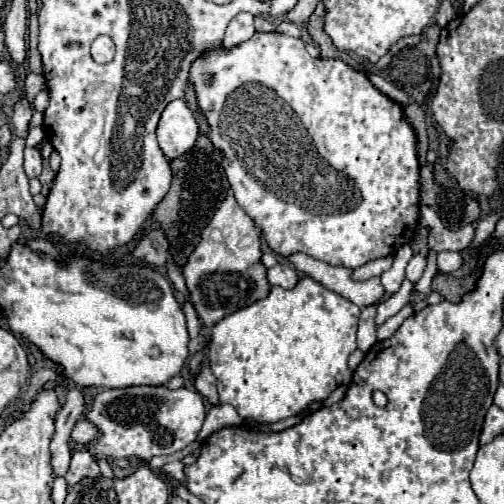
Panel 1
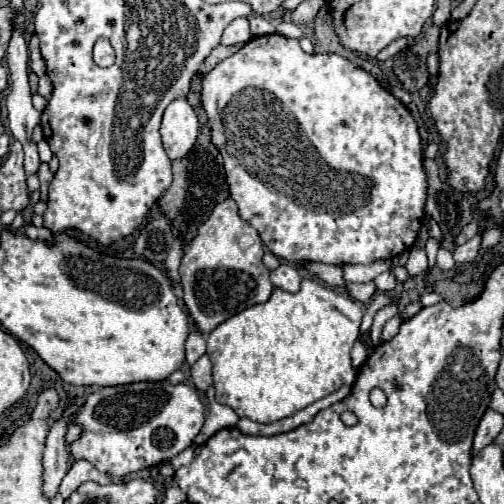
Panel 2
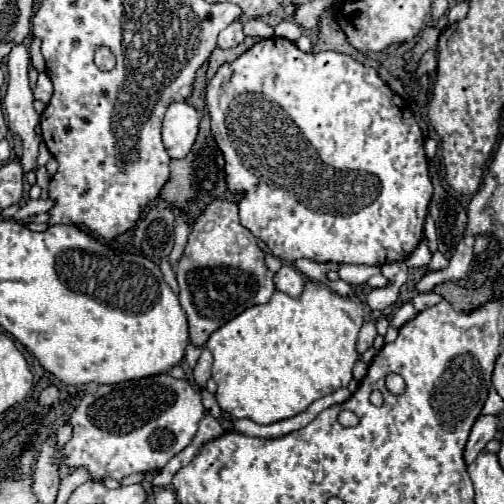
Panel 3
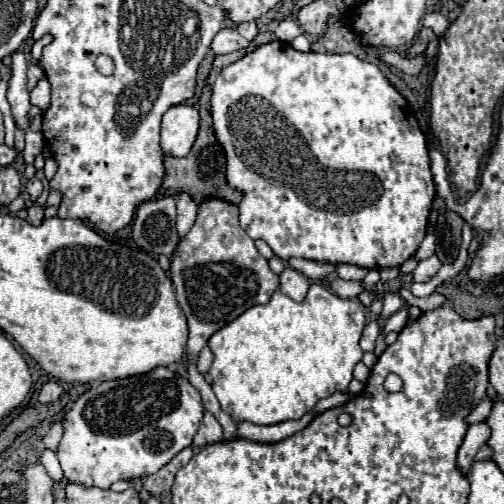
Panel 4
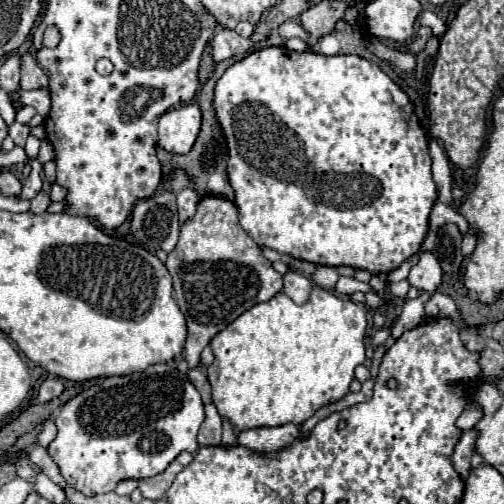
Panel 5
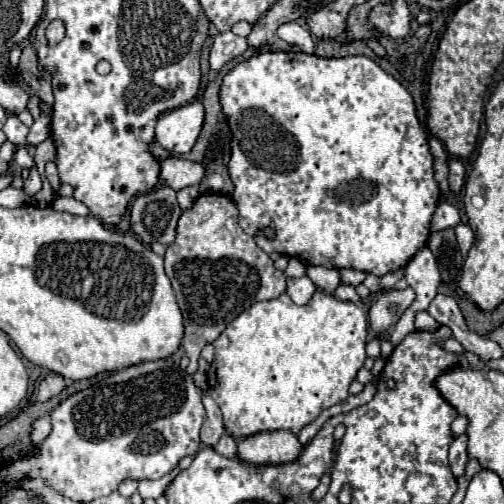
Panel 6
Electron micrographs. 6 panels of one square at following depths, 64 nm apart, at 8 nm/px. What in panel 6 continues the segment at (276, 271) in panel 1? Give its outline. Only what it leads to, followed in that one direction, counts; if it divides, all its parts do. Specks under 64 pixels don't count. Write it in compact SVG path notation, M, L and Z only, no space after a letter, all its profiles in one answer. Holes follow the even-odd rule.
M308 276L288 278L286 294L294 300L294 304L306 304L312 298L314 290L316 290L316 286L314 286L314 282Z

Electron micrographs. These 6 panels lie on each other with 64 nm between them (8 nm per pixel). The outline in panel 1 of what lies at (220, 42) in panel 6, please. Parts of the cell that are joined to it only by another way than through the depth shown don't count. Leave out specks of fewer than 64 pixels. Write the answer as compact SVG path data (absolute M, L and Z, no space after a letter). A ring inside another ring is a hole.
M240 12L238 16L234 16L226 28L226 34L224 34L224 46L232 48L240 42L246 42L254 36L254 16L248 14L248 12Z

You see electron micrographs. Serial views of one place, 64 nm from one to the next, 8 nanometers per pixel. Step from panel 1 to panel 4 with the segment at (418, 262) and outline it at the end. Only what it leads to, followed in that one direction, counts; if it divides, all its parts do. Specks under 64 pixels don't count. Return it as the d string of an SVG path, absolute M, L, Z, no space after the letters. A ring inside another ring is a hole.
M426 234L426 238L422 240L422 244L420 244L420 248L416 250L416 254L414 254L414 258L420 262L420 260L426 260L426 258L430 258L432 254L434 254L434 246L436 246L436 242L434 242L436 238L434 238L434 234Z

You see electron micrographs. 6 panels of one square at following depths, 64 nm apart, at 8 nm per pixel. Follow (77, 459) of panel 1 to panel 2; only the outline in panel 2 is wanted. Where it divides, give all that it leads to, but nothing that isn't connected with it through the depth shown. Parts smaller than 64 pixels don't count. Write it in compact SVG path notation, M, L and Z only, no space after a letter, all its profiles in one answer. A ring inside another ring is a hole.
M74 460L66 474L66 480L62 480L62 484L60 484L60 494L64 498L68 498L82 482L96 480L96 476L98 476L100 484L112 484L112 480L104 472L96 470L88 460Z

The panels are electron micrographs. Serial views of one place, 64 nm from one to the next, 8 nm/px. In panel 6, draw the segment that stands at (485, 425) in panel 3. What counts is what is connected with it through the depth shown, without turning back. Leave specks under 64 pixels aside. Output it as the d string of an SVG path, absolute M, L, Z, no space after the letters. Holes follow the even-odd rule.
M462 434L450 446L450 466L452 466L452 472L454 472L456 478L464 476L464 470L466 470L466 464L468 464L466 444L468 444L468 436Z

